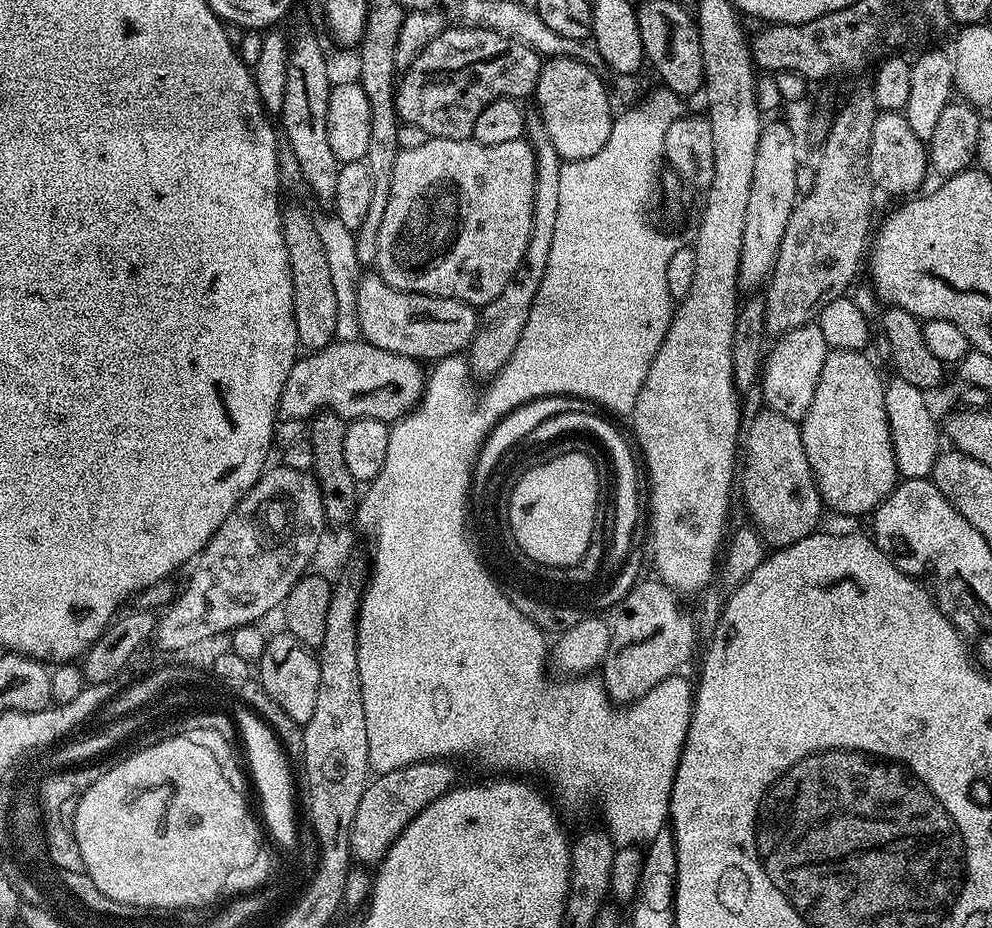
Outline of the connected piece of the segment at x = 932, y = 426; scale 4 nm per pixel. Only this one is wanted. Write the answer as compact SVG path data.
M893 375L885 383L884 401L887 420L890 422L891 441L894 443L895 466L897 473L907 480L927 479L933 470L942 445L938 422L936 424L926 402L925 391L913 386L906 379Z

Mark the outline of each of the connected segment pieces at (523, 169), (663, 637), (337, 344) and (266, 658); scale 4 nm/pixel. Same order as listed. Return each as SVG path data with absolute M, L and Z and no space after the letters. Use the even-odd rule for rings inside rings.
M430 138L414 150L400 150L394 162L394 182L390 186L390 202L386 202L386 215L382 217L382 230L378 230L378 254L374 265L375 271L387 284L399 292L417 292L427 296L441 296L451 300L461 300L463 304L483 306L498 294L502 286L510 282L522 254L526 254L526 242L530 242L530 226L534 222L534 182L536 181L536 159L534 150L527 139L514 142L502 142L499 146L486 146L477 140L438 140Z
M644 578L636 583L630 590L630 594L626 594L626 598L622 598L622 602L615 609L616 617L611 617L610 620L612 637L602 665L602 679L604 688L608 691L608 697L617 706L633 704L638 698L650 694L650 690L654 690L658 682L677 675L681 671L680 667L691 658L692 651L696 646L698 647L697 621L693 613L680 608L681 597L663 580L651 579Z
M360 338L354 340L336 340L335 342L326 345L325 348L318 348L309 351L307 354L301 355L299 359L297 359L296 365L294 365L290 370L290 378L286 378L286 386L282 386L279 415L285 420L307 421L309 418L315 416L317 412L327 410L334 414L338 414L345 420L345 422L361 420L362 418L374 418L375 420L383 420L385 422L395 422L403 418L403 416L416 407L417 402L419 402L421 396L424 395L425 379L426 368L421 361L411 360L402 354L394 354L390 350L382 350L378 346L369 344Z
M280 630L277 636L268 636L266 646L258 661L258 682L302 726L310 722L314 715L314 706L318 702L318 670L320 661L313 649L307 648L298 638L294 638L287 630ZM260 667L260 668L259 668ZM260 672L260 676L259 676Z

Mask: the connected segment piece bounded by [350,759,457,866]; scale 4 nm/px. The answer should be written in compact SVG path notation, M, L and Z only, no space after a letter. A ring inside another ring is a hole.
M451 759L423 760L405 768L381 772L375 778L369 779L362 799L358 802L358 810L354 814L354 826L350 830L352 855L361 865L379 865L382 857L398 838L398 834L406 830L410 821L419 812L426 810L430 802L452 791L457 783L456 768L452 764L455 763Z

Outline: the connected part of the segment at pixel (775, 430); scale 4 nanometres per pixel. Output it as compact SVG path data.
M763 410L752 421L747 421L746 435L742 440L742 483L745 488L744 502L747 519L760 533L765 545L773 549L789 548L794 542L811 536L821 527L820 512L825 511L824 501L820 499L820 491L810 468L810 458L806 458L806 446L802 446L802 434L797 421L783 417L771 410Z

